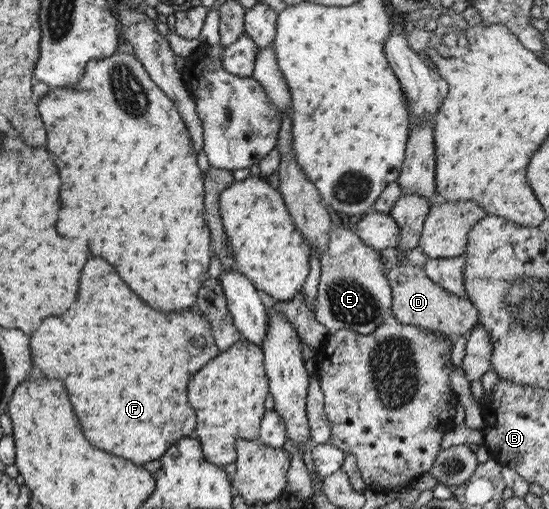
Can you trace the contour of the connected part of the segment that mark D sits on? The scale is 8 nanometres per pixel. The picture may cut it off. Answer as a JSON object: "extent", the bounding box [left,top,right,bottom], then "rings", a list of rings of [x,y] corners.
{"extent":[385,263,478,339],"rings":[[[410,263],[391,267],[385,275],[391,294],[391,315],[398,323],[417,328],[418,332],[441,334],[450,339],[467,337],[477,324],[478,311],[466,299],[448,294],[434,286],[424,275],[422,267]]]}

